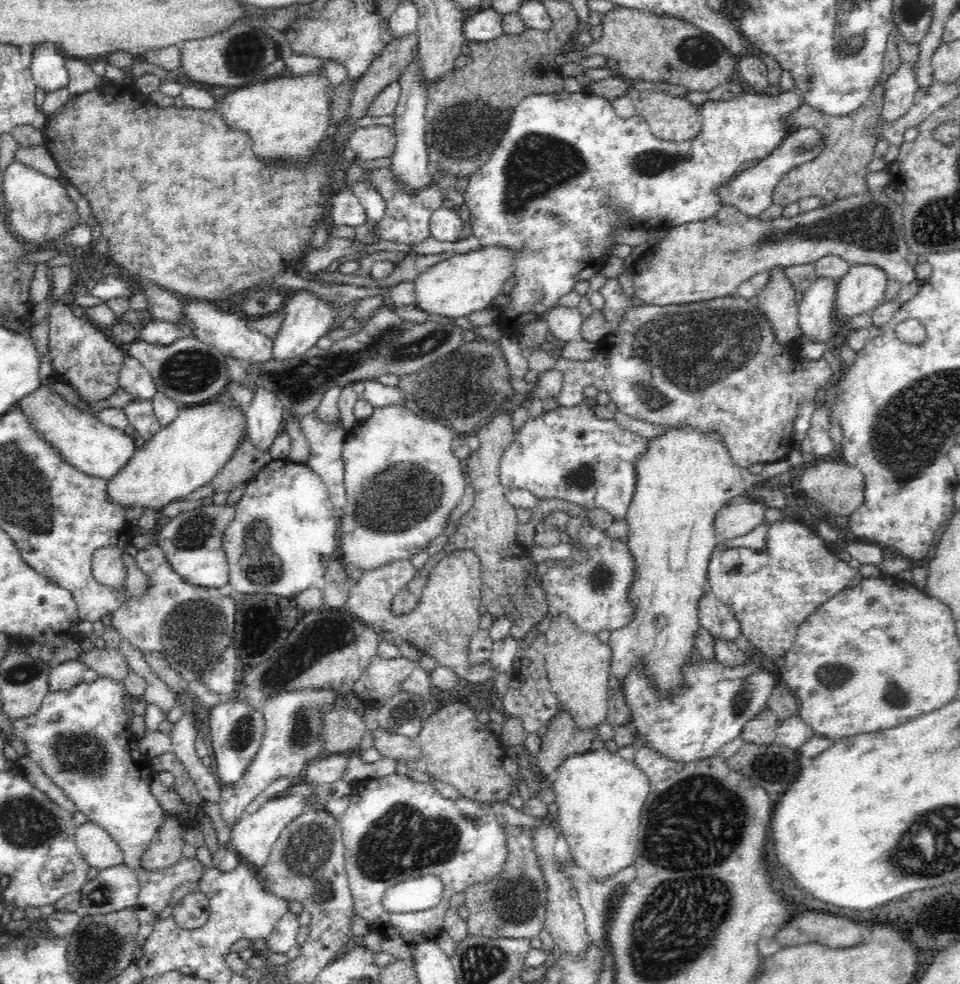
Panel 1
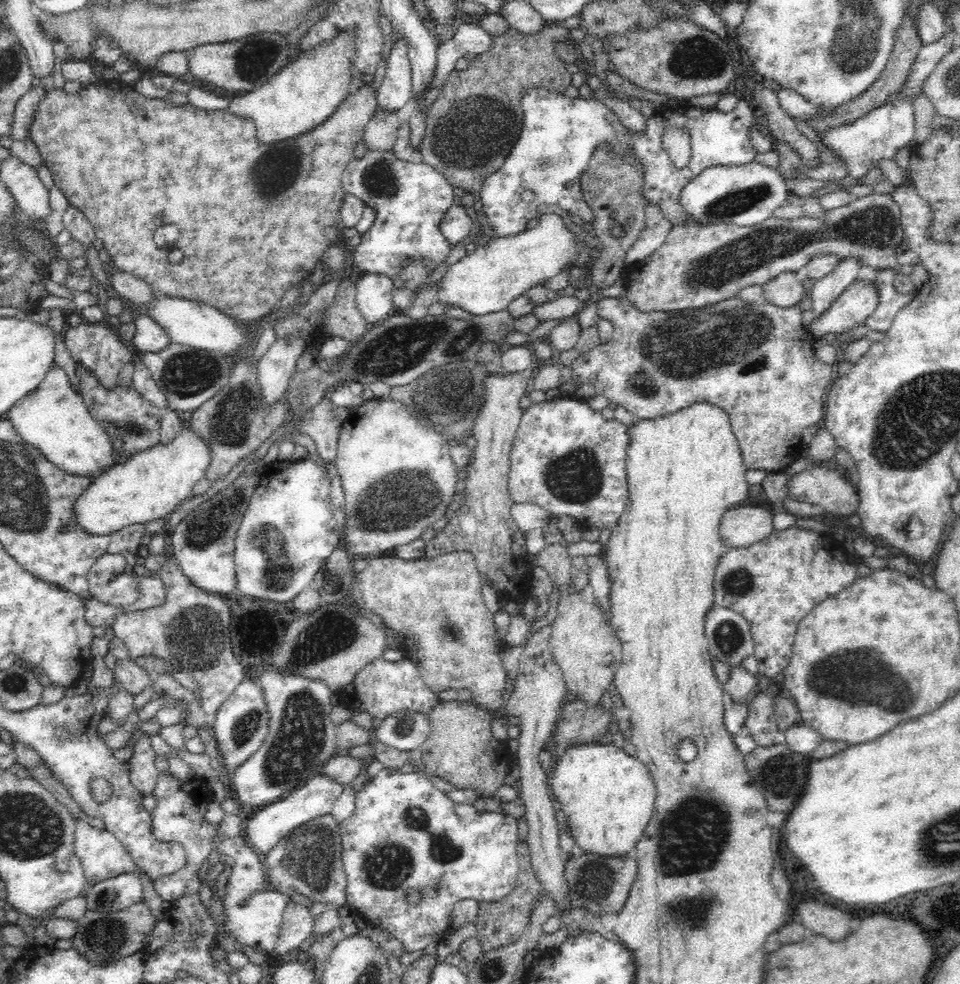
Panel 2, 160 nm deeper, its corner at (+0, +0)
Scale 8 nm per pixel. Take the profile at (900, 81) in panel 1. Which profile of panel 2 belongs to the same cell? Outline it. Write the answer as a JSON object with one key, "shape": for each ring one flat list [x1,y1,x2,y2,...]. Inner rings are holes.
{"shape":[[909,96,886,102,884,105,866,113,866,116,844,124,826,132,817,132,818,140,824,148,834,151,838,160,844,164,844,169,852,178,860,181,870,172,872,164,880,160,892,160,902,148,906,148,916,132,914,107]]}

